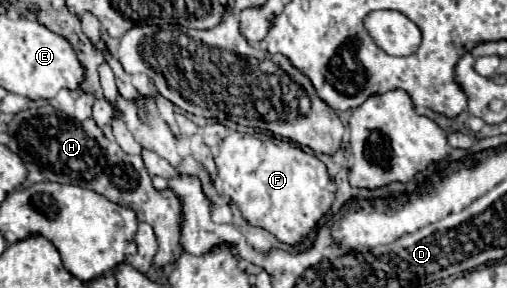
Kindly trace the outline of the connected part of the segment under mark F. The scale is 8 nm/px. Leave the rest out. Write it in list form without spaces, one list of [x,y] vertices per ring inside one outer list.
[[[231,133],[229,137],[223,139],[219,147],[219,155],[215,157],[215,165],[219,169],[215,179],[215,189],[219,197],[227,195],[239,207],[243,219],[249,225],[267,229],[281,243],[287,245],[299,245],[317,227],[317,223],[329,213],[331,203],[335,199],[325,163],[319,161],[315,155],[305,153],[301,147],[291,145],[289,141],[265,139],[247,133]]]

